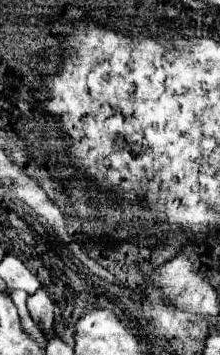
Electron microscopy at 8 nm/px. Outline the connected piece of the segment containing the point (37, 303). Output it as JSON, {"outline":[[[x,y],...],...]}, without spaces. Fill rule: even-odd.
{"outline":[[[42,288],[28,298],[28,310],[32,314],[34,324],[38,324],[44,330],[52,330],[54,304],[52,304],[52,300],[48,298],[48,294]]]}

